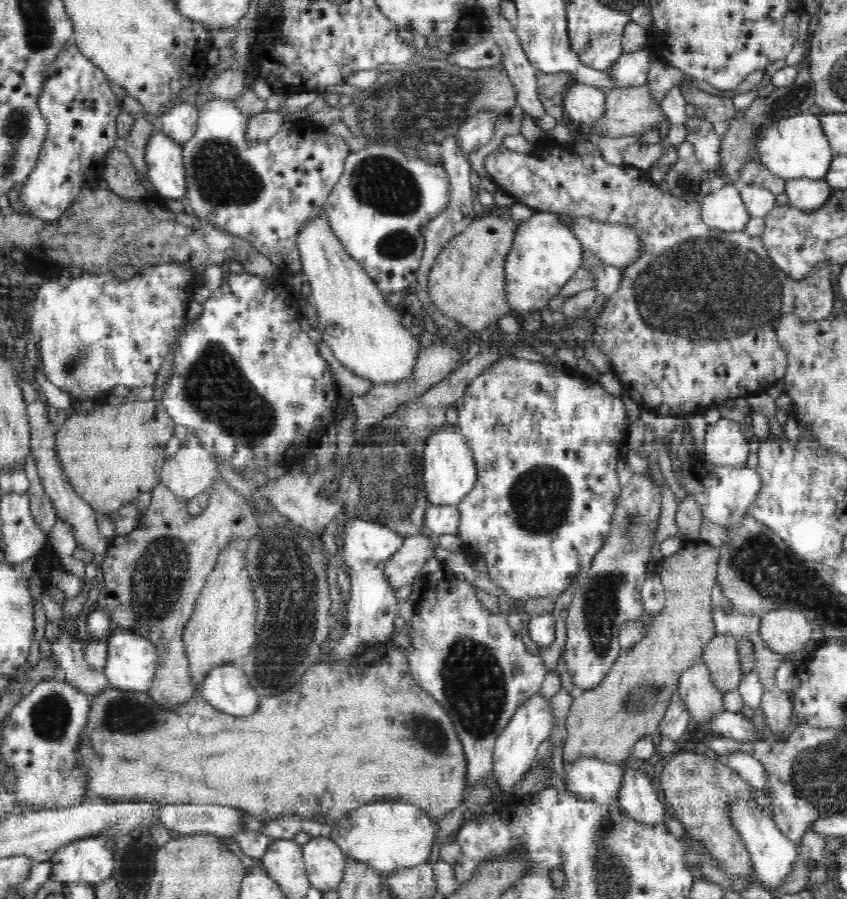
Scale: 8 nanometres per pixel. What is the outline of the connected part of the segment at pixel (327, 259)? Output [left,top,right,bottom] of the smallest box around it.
[297,210,420,385]

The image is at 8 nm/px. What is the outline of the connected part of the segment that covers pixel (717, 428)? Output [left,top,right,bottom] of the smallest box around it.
[703,417,749,466]

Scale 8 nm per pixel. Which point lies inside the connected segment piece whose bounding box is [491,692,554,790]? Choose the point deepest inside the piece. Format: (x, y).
(516, 748)

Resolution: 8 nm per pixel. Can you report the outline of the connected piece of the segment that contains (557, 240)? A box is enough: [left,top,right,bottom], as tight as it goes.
[505,211,583,317]

